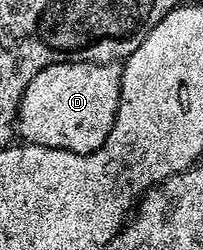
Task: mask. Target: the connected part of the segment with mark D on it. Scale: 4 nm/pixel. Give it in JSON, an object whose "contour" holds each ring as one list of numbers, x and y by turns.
{"contour":[[66,61,45,67,25,87,25,95,19,104,17,133,26,144,64,149,74,153,92,153,105,143,115,122,119,96,121,95,122,68,115,63,93,63,92,61]]}

